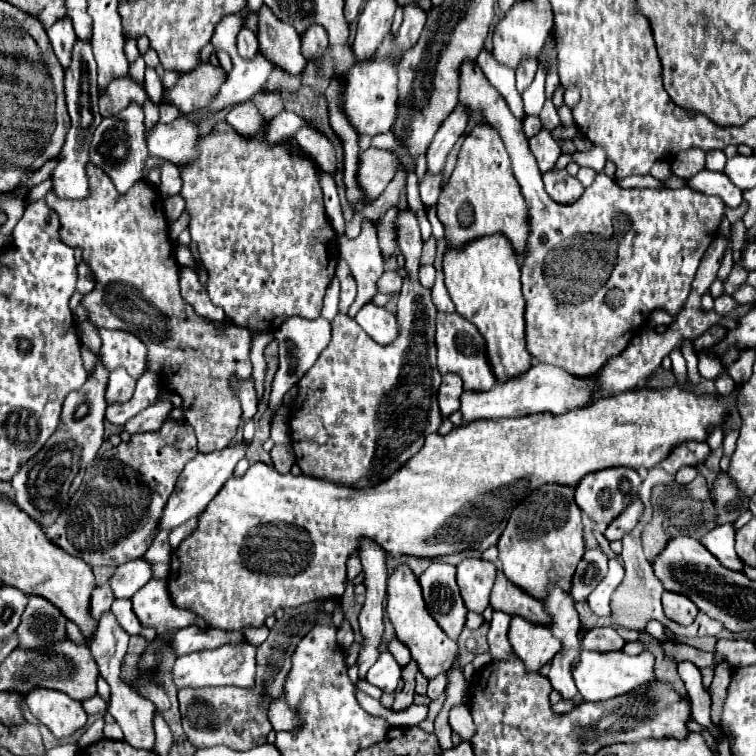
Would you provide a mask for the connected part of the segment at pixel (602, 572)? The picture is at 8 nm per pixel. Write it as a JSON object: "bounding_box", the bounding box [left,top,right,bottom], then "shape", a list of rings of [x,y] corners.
{"bounding_box":[572,547,608,601],"shape":[[[600,547],[586,549],[582,561],[578,563],[574,581],[572,581],[572,599],[574,601],[586,601],[586,597],[596,589],[596,585],[606,577],[608,573],[608,559],[602,553]]]}

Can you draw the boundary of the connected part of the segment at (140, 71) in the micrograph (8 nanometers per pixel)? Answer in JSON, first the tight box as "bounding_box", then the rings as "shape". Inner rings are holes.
{"bounding_box":[129,55,146,83],"shape":[[[140,55],[134,63],[130,65],[129,68],[129,75],[134,79],[135,81],[139,83],[144,82],[144,75],[145,75],[146,65],[144,63],[143,56]]]}

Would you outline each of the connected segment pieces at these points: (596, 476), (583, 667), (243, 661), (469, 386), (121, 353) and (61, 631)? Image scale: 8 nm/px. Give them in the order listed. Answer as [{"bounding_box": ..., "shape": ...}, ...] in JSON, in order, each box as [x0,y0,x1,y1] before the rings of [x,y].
[{"bounding_box":[574,467,642,523],"shape":[[[608,467],[608,469],[600,469],[594,473],[588,473],[580,479],[580,483],[576,485],[576,493],[574,493],[574,501],[576,505],[596,523],[610,523],[630,501],[632,497],[638,493],[642,479],[640,475],[630,469],[630,467]]]},{"bounding_box":[572,651,654,701],"shape":[[[582,651],[578,661],[572,665],[572,677],[584,701],[606,701],[654,681],[654,655],[648,651],[642,651],[640,655],[634,657],[626,655],[624,651],[612,653]]]},{"bounding_box":[174,643,256,689],"shape":[[[240,643],[240,645],[220,645],[210,651],[200,651],[200,653],[188,653],[176,659],[174,663],[174,685],[178,689],[182,687],[222,687],[222,685],[232,685],[232,687],[250,687],[254,685],[254,667],[256,667],[256,647],[250,643]]]},{"bounding_box":[436,313,498,391],"shape":[[[438,313],[436,315],[436,349],[438,349],[438,371],[442,375],[456,373],[462,377],[464,391],[488,391],[498,381],[490,369],[490,363],[486,361],[486,349],[482,335],[474,325],[470,325],[464,317],[458,313]]]},{"bounding_box":[100,329,146,379],"shape":[[[100,329],[102,335],[102,349],[100,357],[104,365],[114,371],[116,367],[124,367],[130,377],[140,379],[146,371],[146,347],[138,337],[126,331],[106,331]]]},{"bounding_box":[18,597,68,647],"shape":[[[28,597],[26,611],[22,615],[22,623],[18,627],[20,645],[26,647],[42,647],[52,645],[58,639],[66,639],[66,625],[68,619],[54,609],[46,599],[40,597]]]}]

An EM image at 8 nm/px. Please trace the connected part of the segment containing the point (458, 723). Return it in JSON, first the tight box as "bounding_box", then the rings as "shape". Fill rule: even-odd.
{"bounding_box":[449,707,476,742],"shape":[[[452,707],[449,712],[449,724],[453,732],[457,733],[463,740],[470,742],[475,734],[476,727],[472,723],[472,715],[468,713],[466,707]],[[474,727],[474,734],[472,733]]]}

